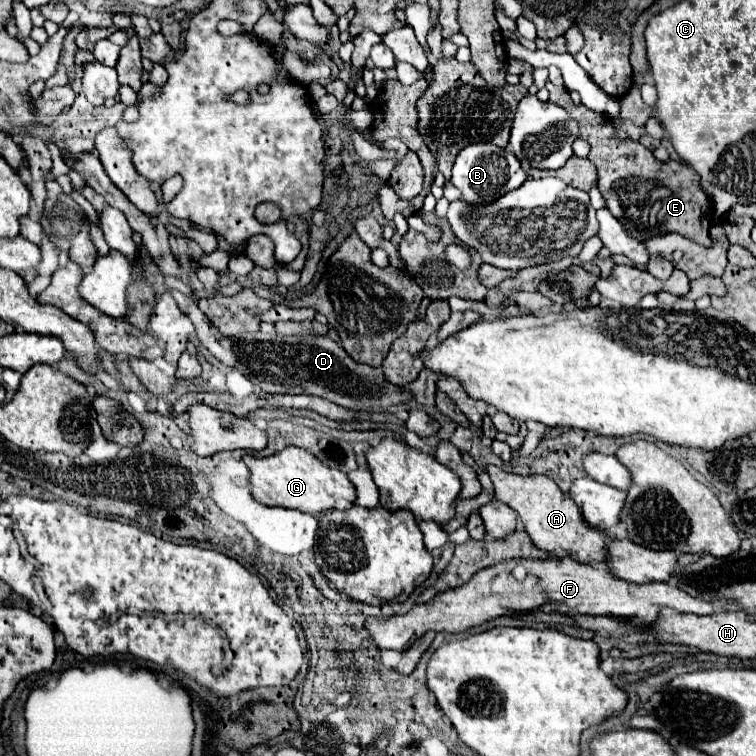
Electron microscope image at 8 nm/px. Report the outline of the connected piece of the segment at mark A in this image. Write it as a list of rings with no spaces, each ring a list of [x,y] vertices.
[[[487,465],[487,473],[495,485],[495,499],[517,511],[535,547],[549,553],[551,557],[571,557],[579,563],[605,561],[605,547],[609,543],[607,535],[589,527],[583,521],[579,507],[565,493],[561,493],[551,479],[545,475],[521,477],[507,473],[495,465]]]

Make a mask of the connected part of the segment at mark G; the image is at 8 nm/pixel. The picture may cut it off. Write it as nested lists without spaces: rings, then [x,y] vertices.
[[[285,447],[283,451],[273,453],[269,457],[243,455],[243,463],[251,471],[249,481],[251,481],[253,499],[267,507],[285,507],[285,509],[297,509],[309,515],[317,515],[323,511],[333,511],[335,501],[339,499],[353,503],[357,497],[355,487],[345,473],[327,467],[323,461],[319,461],[301,447]]]

